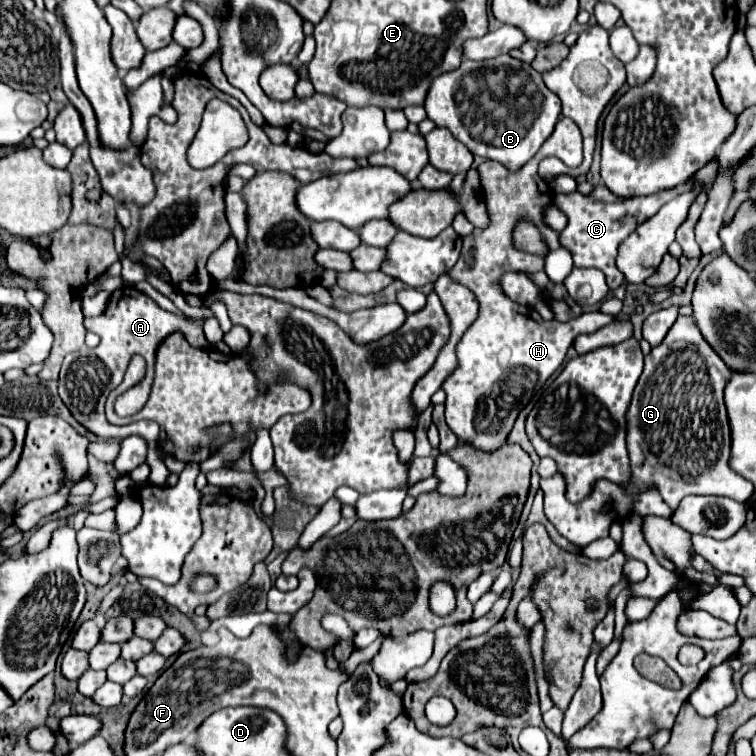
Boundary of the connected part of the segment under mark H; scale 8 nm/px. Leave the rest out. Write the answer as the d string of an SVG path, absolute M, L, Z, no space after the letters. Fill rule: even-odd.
M560 119L554 127L552 137L540 147L540 151L518 171L508 171L506 167L502 167L496 161L484 161L478 165L478 173L480 173L480 191L482 191L482 199L486 203L488 209L488 227L486 229L474 229L470 235L462 237L462 253L458 263L448 271L448 277L454 279L456 283L468 287L476 299L478 299L478 317L476 321L466 329L466 333L462 335L460 343L456 345L456 359L458 365L456 369L444 379L442 389L446 393L446 423L448 427L458 435L460 441L470 441L474 447L484 449L484 451L494 451L498 449L506 437L508 437L508 425L514 425L514 419L518 417L518 411L532 399L532 395L542 389L542 385L546 383L546 379L562 365L568 347L572 345L572 341L576 339L576 335L580 333L592 333L608 323L614 321L612 315L604 315L600 311L584 311L580 317L574 317L570 321L546 321L542 319L536 309L532 307L524 307L518 303L512 303L504 291L500 289L500 279L504 273L509 271L535 273L542 271L542 259L536 255L524 255L520 251L516 251L512 247L512 239L510 233L514 229L514 223L520 217L526 217L530 221L534 221L538 225L546 244L550 250L560 249L560 233L552 229L548 229L544 223L544 211L550 207L552 203L552 195L548 185L544 185L544 179L540 179L538 171L538 163L544 157L558 157L562 159L565 165L574 168L582 163L582 135L580 129L576 127L576 123L572 123L572 119ZM516 367L520 367L520 383L506 383L506 375L510 375Z

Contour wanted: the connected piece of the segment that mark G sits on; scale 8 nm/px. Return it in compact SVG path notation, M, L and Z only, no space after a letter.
M678 317L666 333L664 341L654 347L644 359L644 371L636 383L630 407L628 407L628 451L632 461L632 487L640 491L654 483L662 489L662 499L676 509L686 495L718 495L734 501L748 501L754 493L752 483L740 477L730 465L730 425L724 405L724 387L730 381L732 371L726 363L704 343L700 331L692 323L692 317Z

